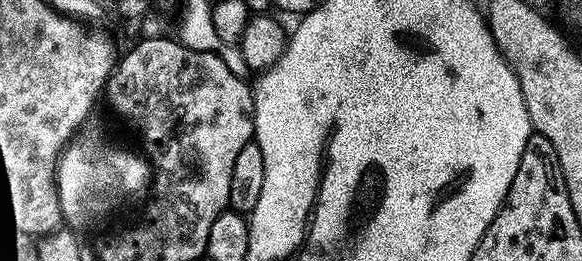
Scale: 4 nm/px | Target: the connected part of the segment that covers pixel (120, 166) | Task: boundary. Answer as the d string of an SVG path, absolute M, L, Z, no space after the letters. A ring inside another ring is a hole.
M86 132L76 135L59 153L55 169L55 187L59 190L62 219L71 223L68 225L75 230L97 223L126 196L135 196L142 188L146 189L152 173L146 155L130 152L119 144L110 144L99 132Z

